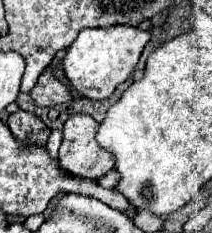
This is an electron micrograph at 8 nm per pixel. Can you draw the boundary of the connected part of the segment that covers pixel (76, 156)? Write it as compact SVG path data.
M70 115L62 129L60 167L76 177L100 179L114 167L114 155L96 143L100 123L92 115Z

